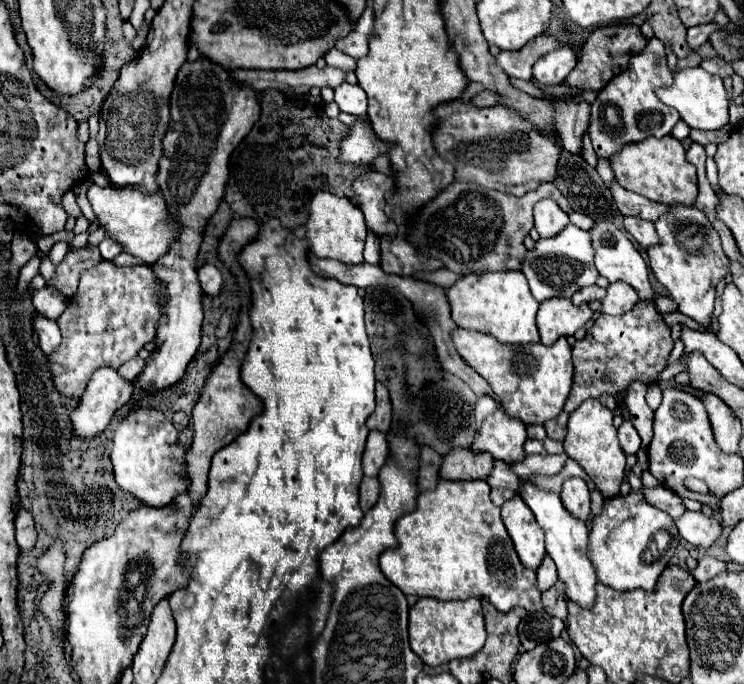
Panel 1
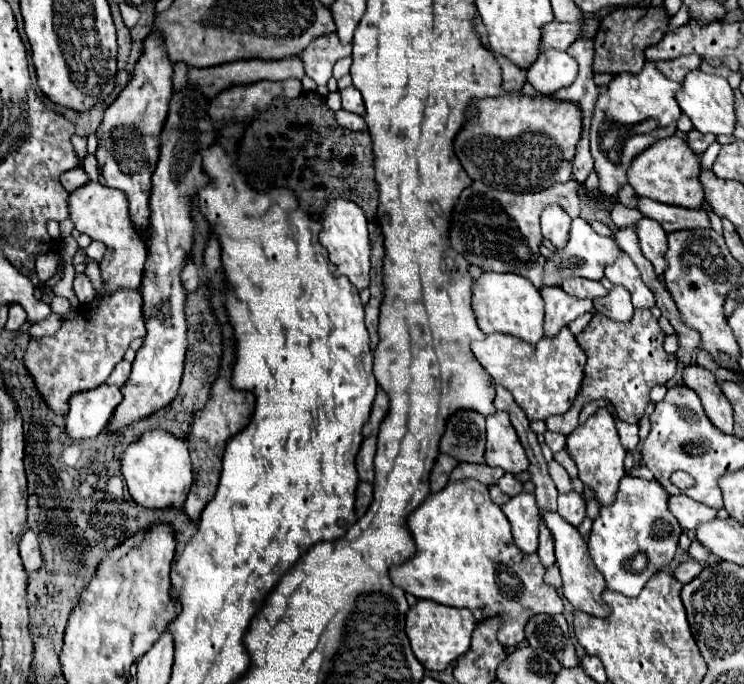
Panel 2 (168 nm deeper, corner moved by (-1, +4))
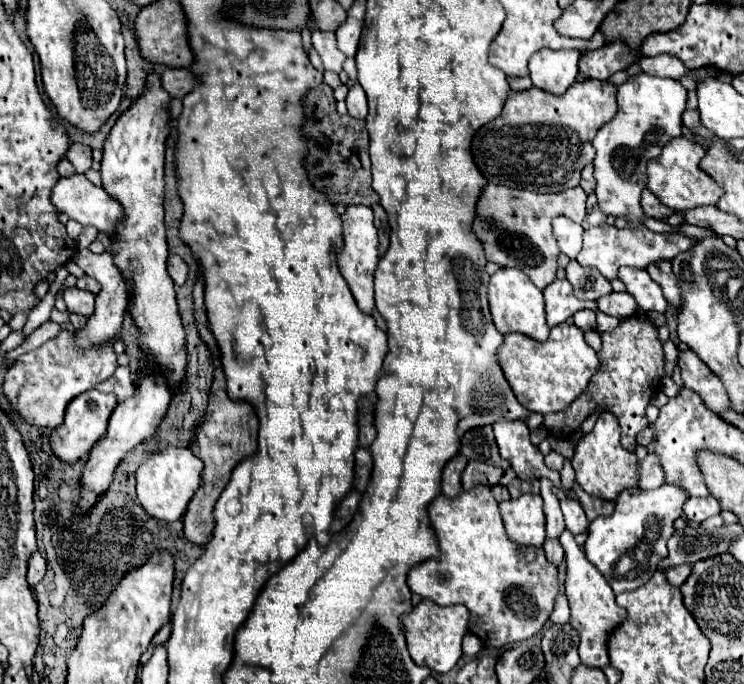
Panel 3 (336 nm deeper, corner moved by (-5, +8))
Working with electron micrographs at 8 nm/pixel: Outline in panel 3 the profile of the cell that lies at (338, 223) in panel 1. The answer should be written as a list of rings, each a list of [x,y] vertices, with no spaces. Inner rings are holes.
[[[349,206],[343,214],[343,238],[345,246],[339,252],[339,270],[343,278],[347,280],[361,312],[369,314],[375,310],[373,302],[373,272],[379,262],[379,238],[377,238],[377,228],[373,224],[373,210],[369,206]]]

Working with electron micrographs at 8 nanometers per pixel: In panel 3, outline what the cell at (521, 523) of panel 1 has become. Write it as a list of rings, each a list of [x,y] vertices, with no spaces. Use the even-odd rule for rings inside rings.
[[[523,494],[515,500],[499,504],[507,534],[521,546],[543,546],[545,516],[543,498],[537,494]]]

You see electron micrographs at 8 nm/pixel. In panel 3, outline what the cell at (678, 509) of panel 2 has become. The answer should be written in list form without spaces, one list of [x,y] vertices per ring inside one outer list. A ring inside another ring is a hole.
[[[705,496],[705,498],[689,498],[683,512],[687,514],[687,518],[691,522],[701,524],[703,520],[719,514],[721,508],[719,508],[719,504],[717,504],[717,500],[713,496]]]

